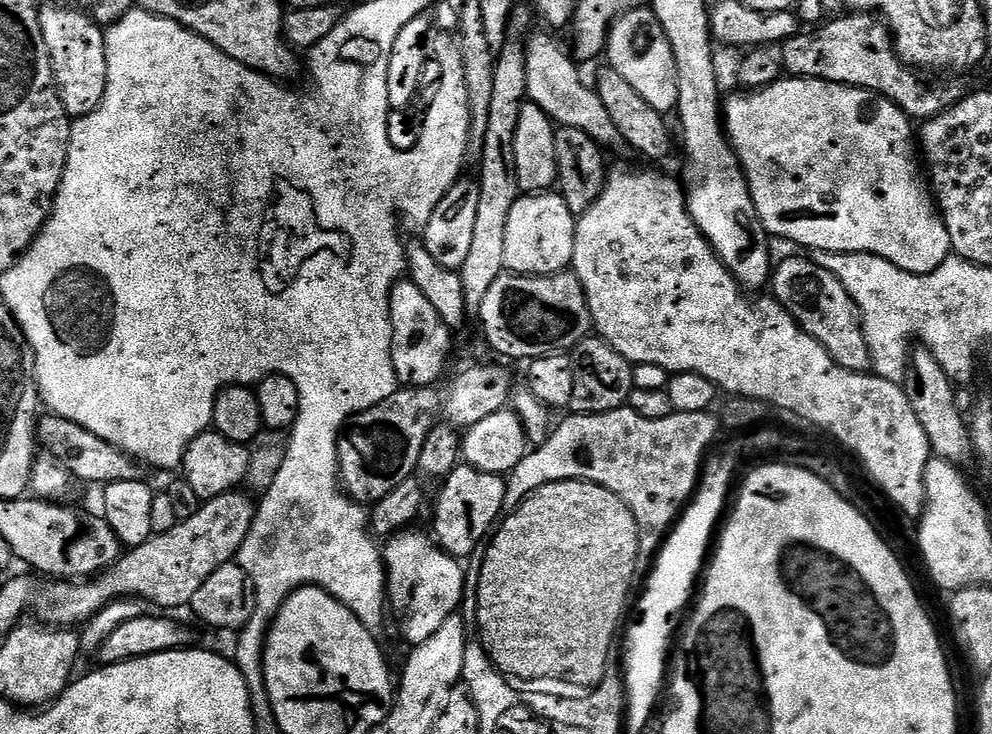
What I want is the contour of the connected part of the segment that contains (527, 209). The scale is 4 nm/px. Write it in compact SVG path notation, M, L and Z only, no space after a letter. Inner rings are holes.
M549 190L539 194L517 195L510 218L506 222L506 243L504 249L505 269L513 276L553 276L572 268L574 238L577 216L566 206L559 191Z

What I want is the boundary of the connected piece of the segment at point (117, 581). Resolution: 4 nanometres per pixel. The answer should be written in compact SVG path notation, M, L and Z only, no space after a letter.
M233 490L201 503L194 518L179 521L170 530L155 533L142 546L127 549L112 568L87 582L44 582L48 584L36 592L35 619L60 630L72 630L87 624L107 604L125 598L153 600L160 610L191 605L202 582L223 564L233 563L250 534L254 504L242 493Z

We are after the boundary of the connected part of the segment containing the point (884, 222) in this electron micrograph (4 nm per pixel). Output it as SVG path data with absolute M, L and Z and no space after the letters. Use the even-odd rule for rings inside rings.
M781 78L771 88L762 88L751 94L740 95L744 96L734 97L729 104L727 101L727 111L723 113L724 126L732 149L736 151L740 165L744 168L744 176L748 180L748 189L754 198L754 206L769 237L776 239L777 236L778 239L789 240L792 244L801 244L812 252L873 252L878 258L906 272L912 272L916 276L933 272L948 257L950 254L948 231L939 214L935 199L930 195L929 185L922 179L922 168L918 163L918 148L914 143L914 128L912 132L914 124L897 104L892 104L884 96L878 96L875 92L867 92L861 88L851 88L825 80L799 78Z

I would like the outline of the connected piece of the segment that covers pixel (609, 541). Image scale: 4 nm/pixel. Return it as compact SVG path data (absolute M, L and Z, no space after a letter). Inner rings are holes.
M559 480L539 487L516 508L514 514L505 517L493 533L486 554L477 573L479 590L476 592L476 632L492 664L505 676L528 680L537 676L562 676L574 682L592 684L600 678L606 648L614 648L614 636L624 614L632 582L637 577L637 558L640 553L640 527L637 519L624 502L612 491L584 480Z

